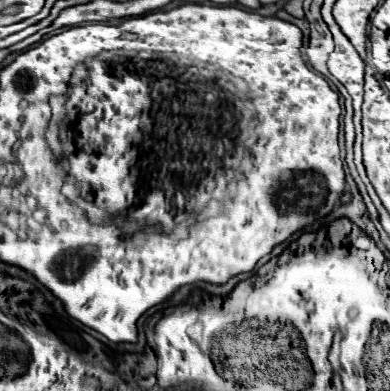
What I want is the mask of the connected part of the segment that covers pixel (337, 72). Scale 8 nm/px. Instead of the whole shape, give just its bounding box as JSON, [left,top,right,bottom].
[328,51,364,139]

